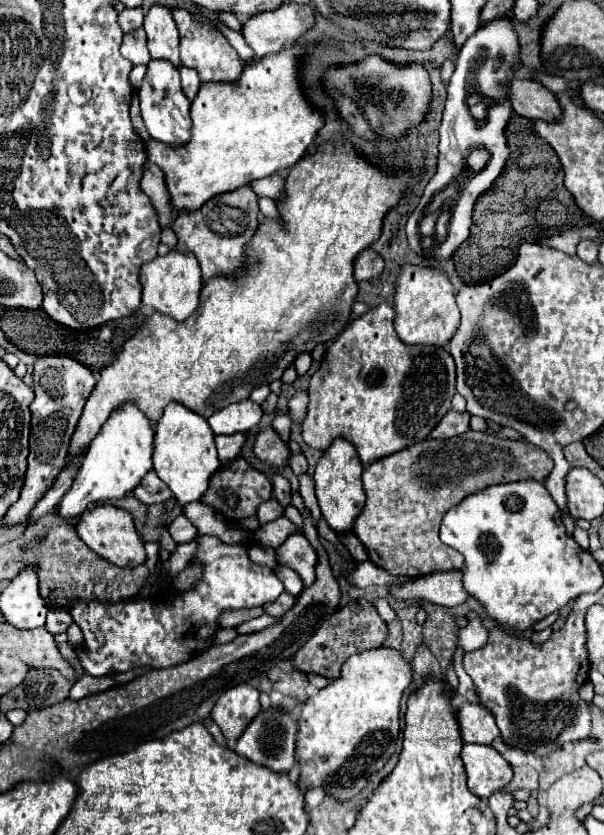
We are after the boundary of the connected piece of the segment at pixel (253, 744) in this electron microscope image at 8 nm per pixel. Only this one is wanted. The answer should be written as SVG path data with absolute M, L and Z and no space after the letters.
M269 706L267 710L261 708L259 714L251 720L251 724L245 728L245 732L239 736L235 744L235 752L259 766L271 768L273 772L289 772L295 766L295 758L293 758L295 736L297 736L297 724L283 708L279 706Z

